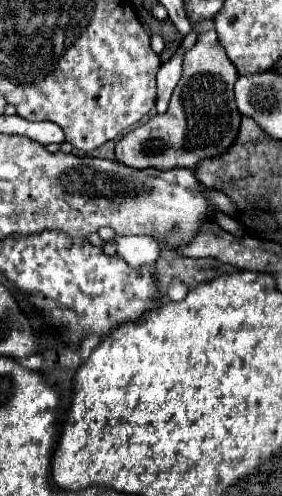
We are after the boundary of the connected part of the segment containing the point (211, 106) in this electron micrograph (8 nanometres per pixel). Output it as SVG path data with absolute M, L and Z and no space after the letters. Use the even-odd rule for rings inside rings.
M215 18L193 22L191 26L193 26L193 32L197 32L197 42L183 56L183 76L173 90L167 112L149 118L147 124L131 130L127 136L123 136L117 142L117 160L127 164L129 168L161 168L161 170L165 170L165 168L177 166L177 168L195 170L199 166L199 162L225 154L237 138L241 114L235 106L233 86L235 86L239 74L237 74L235 66L231 64L231 60L227 58L223 46L219 44L219 38L215 32Z

